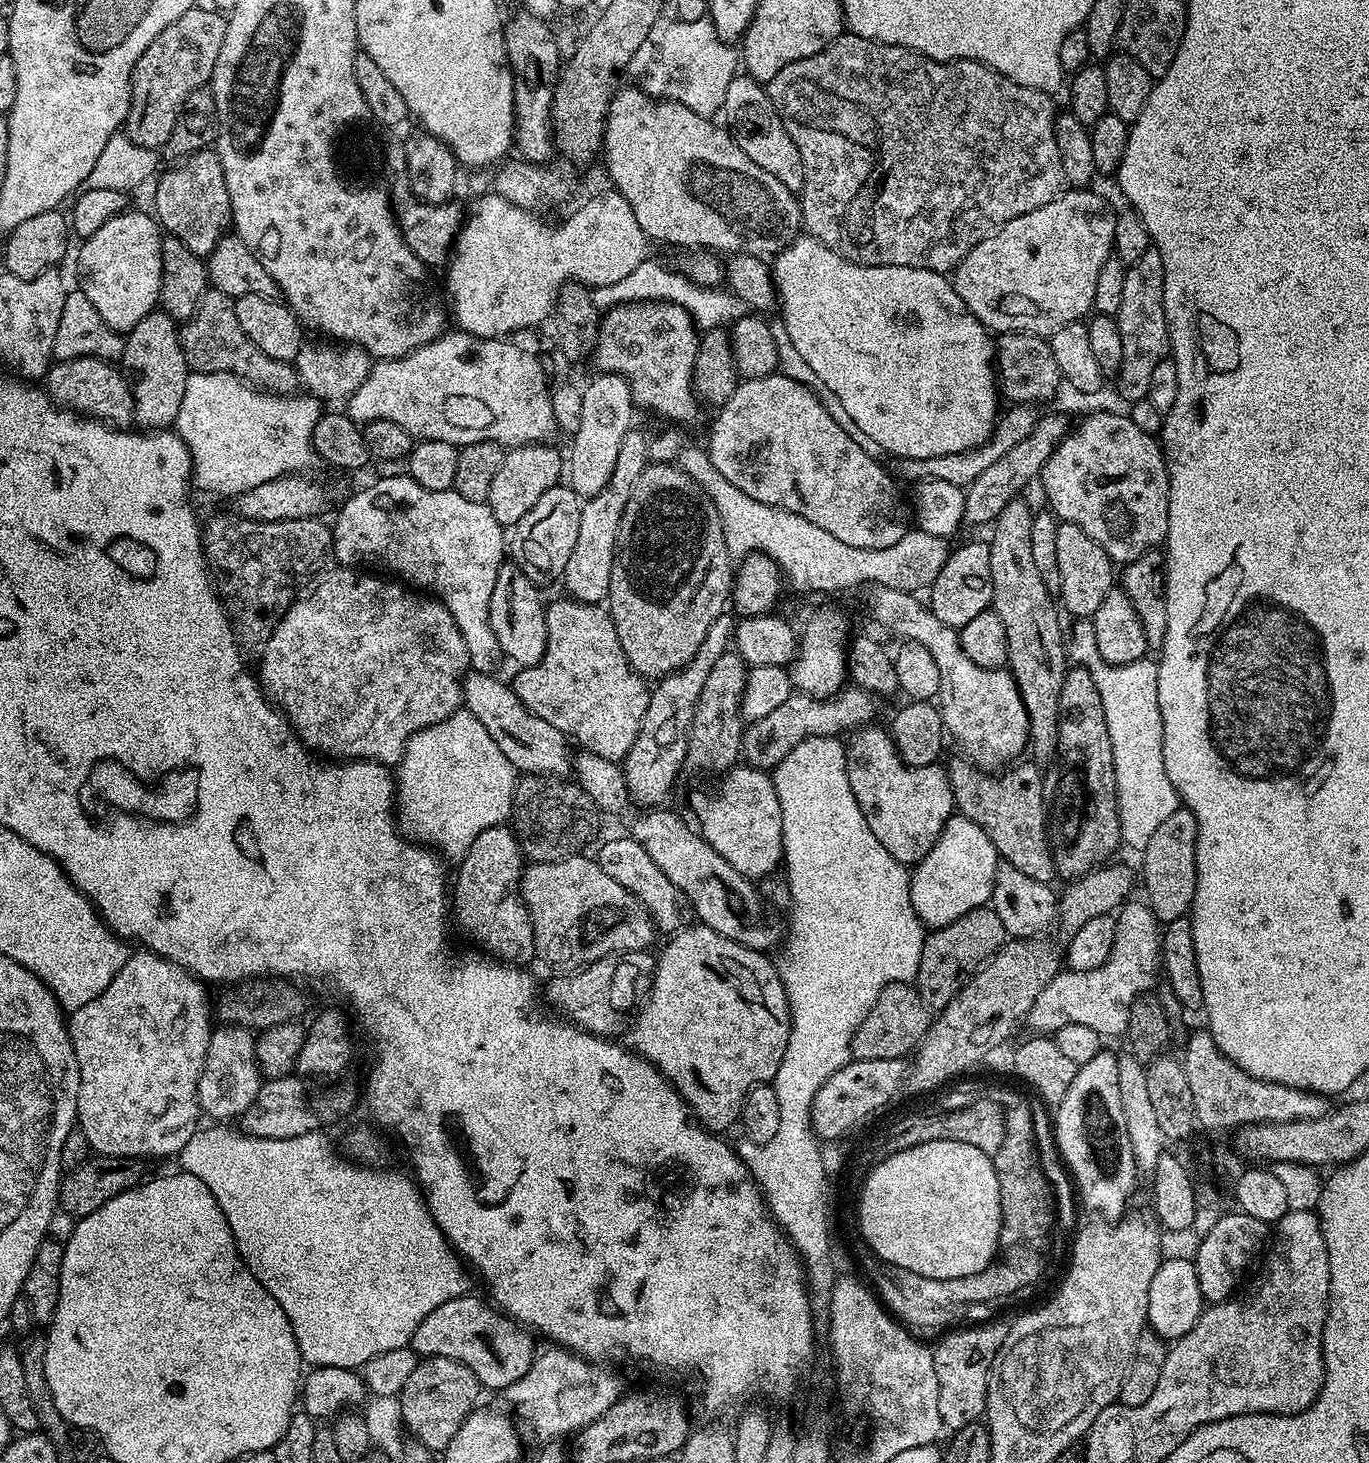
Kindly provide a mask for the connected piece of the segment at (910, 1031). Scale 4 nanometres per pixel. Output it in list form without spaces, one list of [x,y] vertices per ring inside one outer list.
[[[911,983],[887,984],[878,994],[878,1002],[862,1018],[862,1026],[852,1039],[852,1055],[858,1060],[899,1060],[907,1057],[928,1034],[928,1025],[934,1019],[933,1013],[922,1002]]]

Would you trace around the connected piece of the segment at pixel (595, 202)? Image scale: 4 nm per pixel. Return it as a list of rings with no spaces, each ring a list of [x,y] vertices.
[[[615,190],[609,192],[600,192],[597,196],[592,196],[580,209],[577,210],[573,216],[565,218],[561,224],[543,224],[539,220],[535,211],[527,208],[519,208],[510,203],[506,198],[495,194],[489,196],[480,196],[472,204],[472,212],[467,213],[466,219],[460,226],[460,233],[456,236],[456,242],[452,246],[450,259],[447,261],[446,269],[448,268],[448,296],[450,301],[450,312],[456,315],[455,327],[461,332],[467,332],[469,336],[475,336],[482,340],[490,340],[493,338],[508,338],[516,332],[519,328],[532,328],[535,324],[540,324],[544,319],[551,317],[554,312],[554,305],[556,302],[556,295],[560,293],[560,287],[569,282],[577,284],[586,284],[589,289],[596,289],[609,284],[621,281],[626,277],[626,274],[634,270],[643,260],[649,259],[650,241],[646,233],[642,230],[642,226],[638,226],[638,218],[634,218],[634,210],[630,206],[630,202],[626,202],[626,198],[621,196]]]

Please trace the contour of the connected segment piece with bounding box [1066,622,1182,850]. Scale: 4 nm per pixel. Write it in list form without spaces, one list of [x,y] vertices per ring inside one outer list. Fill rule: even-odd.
[[[1091,623],[1077,624],[1080,625],[1070,632],[1066,652],[1073,665],[1088,669],[1098,686],[1098,694],[1102,694],[1106,730],[1114,750],[1120,838],[1125,845],[1143,850],[1158,826],[1162,826],[1162,822],[1166,822],[1166,818],[1182,804],[1170,778],[1166,778],[1166,762],[1162,758],[1164,727],[1158,706],[1158,664],[1152,658],[1129,664],[1107,664],[1098,654]]]

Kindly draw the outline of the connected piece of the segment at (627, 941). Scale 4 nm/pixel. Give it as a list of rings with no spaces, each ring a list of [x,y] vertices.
[[[577,854],[554,862],[532,862],[525,867],[520,877],[518,891],[532,919],[535,955],[553,964],[556,970],[579,970],[616,952],[642,952],[651,949],[652,939],[658,936],[656,925],[638,898],[614,882],[614,878],[610,878],[610,874],[606,874],[606,870],[602,870],[595,859],[588,857],[587,860],[586,857]]]

